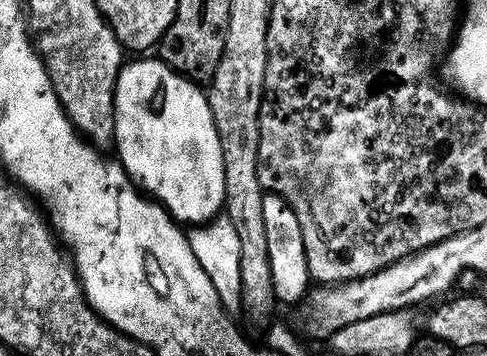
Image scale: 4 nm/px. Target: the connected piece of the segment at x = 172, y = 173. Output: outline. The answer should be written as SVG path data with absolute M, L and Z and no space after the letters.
M160 57L134 59L134 63L122 66L113 90L112 146L117 147L116 158L134 184L160 203L178 224L204 225L218 217L225 201L223 149L211 117L208 94L192 79L171 70Z

